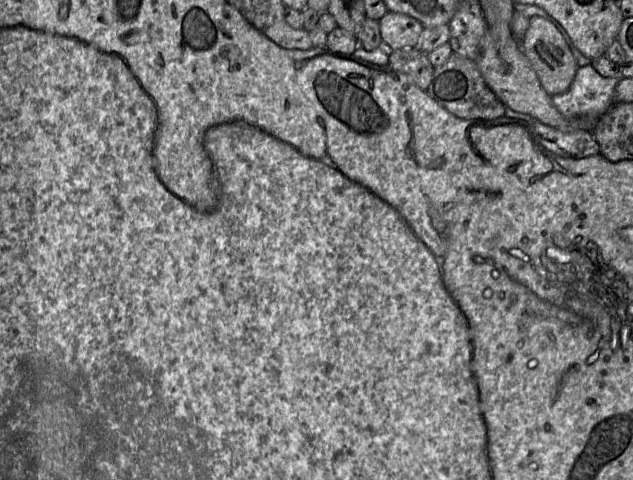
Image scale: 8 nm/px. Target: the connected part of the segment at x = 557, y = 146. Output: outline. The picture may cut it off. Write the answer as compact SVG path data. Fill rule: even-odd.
M533 121L533 133L546 152L564 158L585 158L600 153L591 130L560 131L540 121Z

